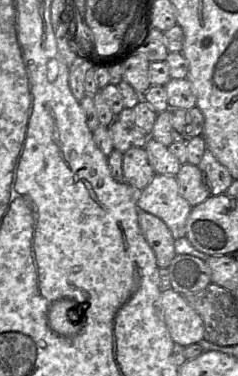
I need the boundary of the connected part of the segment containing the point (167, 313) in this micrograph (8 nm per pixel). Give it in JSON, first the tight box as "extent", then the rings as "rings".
{"extent":[161,289,204,347],"rings":[[[173,289],[161,292],[164,321],[172,340],[187,347],[204,338],[204,323],[200,315]]]}

